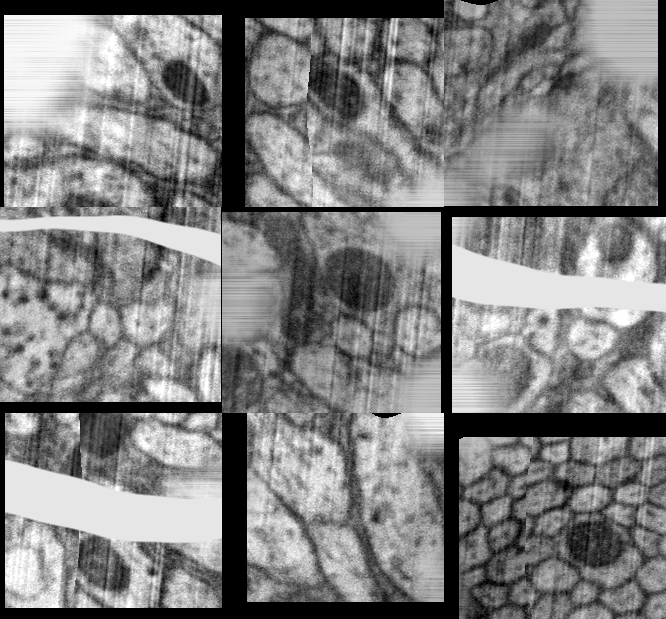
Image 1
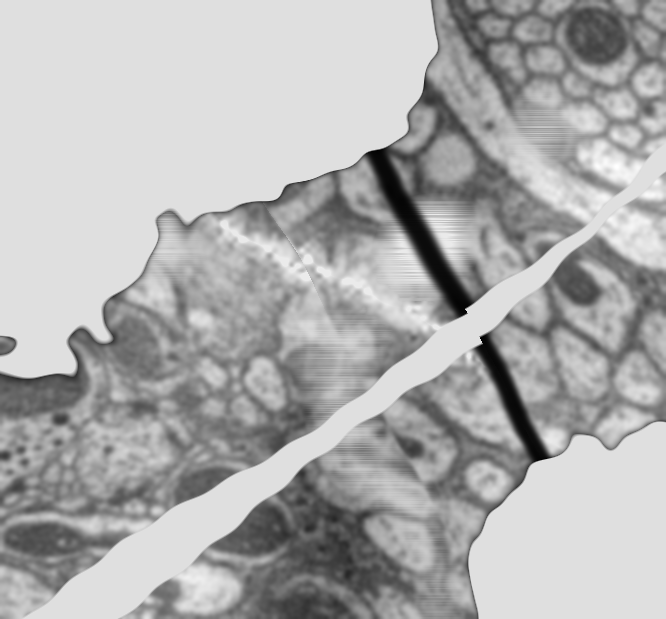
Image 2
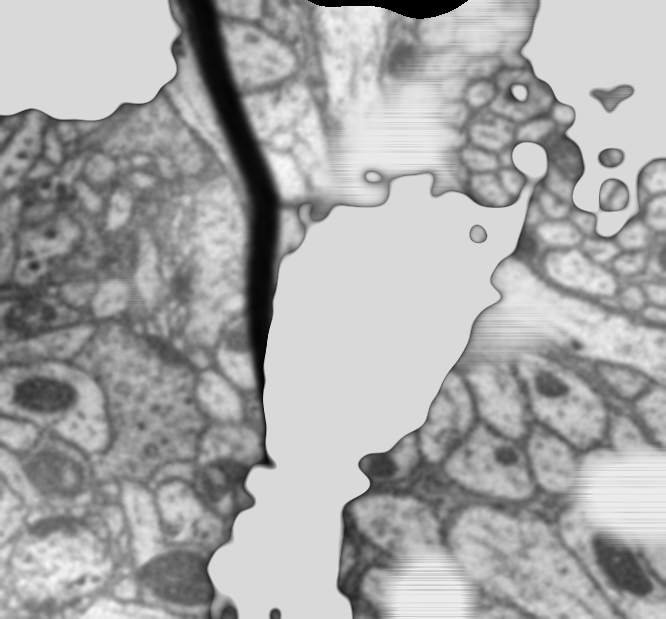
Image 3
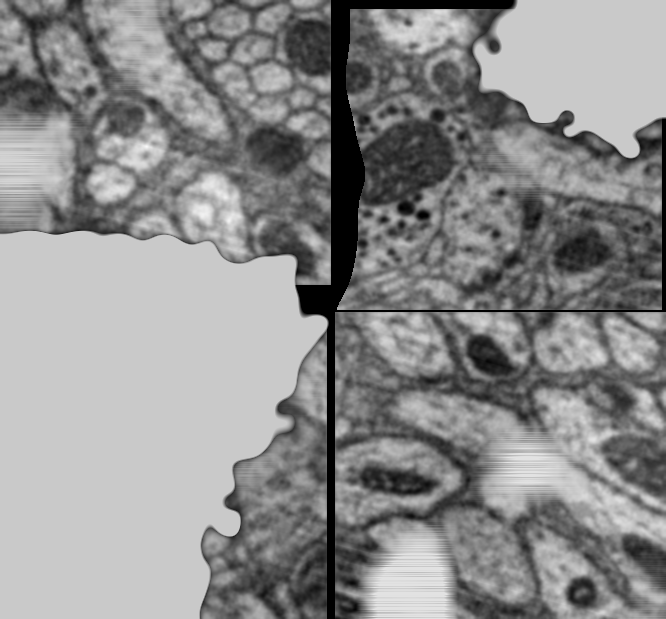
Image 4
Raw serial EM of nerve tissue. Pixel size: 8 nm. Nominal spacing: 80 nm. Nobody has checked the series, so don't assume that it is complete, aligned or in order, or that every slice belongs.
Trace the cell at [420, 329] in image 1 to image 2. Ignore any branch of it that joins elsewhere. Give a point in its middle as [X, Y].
[263, 378]

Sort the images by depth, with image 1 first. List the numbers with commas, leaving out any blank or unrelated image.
1, 4, 2, 3

